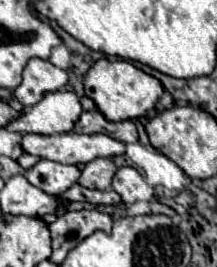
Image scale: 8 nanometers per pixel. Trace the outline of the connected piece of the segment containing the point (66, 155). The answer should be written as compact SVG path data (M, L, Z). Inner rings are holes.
M22 133L20 145L26 153L58 161L58 163L68 163L68 165L78 165L78 163L88 163L96 157L114 157L122 155L126 151L124 143L104 135L84 135L84 133L62 133L62 135L36 135L36 133Z

